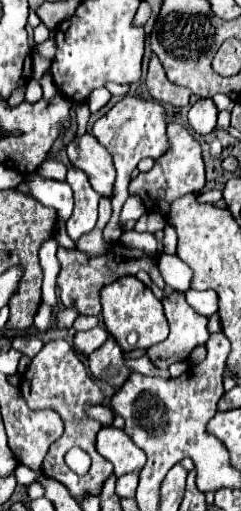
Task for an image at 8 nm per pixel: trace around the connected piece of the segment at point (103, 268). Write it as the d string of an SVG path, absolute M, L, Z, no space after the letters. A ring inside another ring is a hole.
M115 242L111 252L107 256L101 256L101 258L89 258L89 256L85 256L79 250L65 250L65 248L59 246L57 260L61 264L61 270L59 270L59 276L57 276L57 286L61 290L61 302L67 308L75 306L79 310L79 314L95 314L97 316L101 312L101 304L99 304L101 288L111 284L111 282L115 282L119 276L129 276L129 274L135 274L137 270L149 272L151 280L161 290L165 288L165 282L163 282L163 278L159 274L159 268L157 268L157 260L155 258L147 258L145 252L141 252L141 250L127 248L121 242Z

